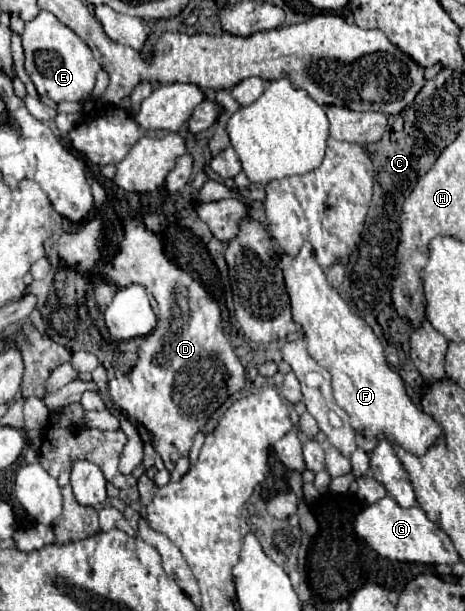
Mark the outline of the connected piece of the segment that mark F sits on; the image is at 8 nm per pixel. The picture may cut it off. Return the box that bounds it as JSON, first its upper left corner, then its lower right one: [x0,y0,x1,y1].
[278,242,442,456]

